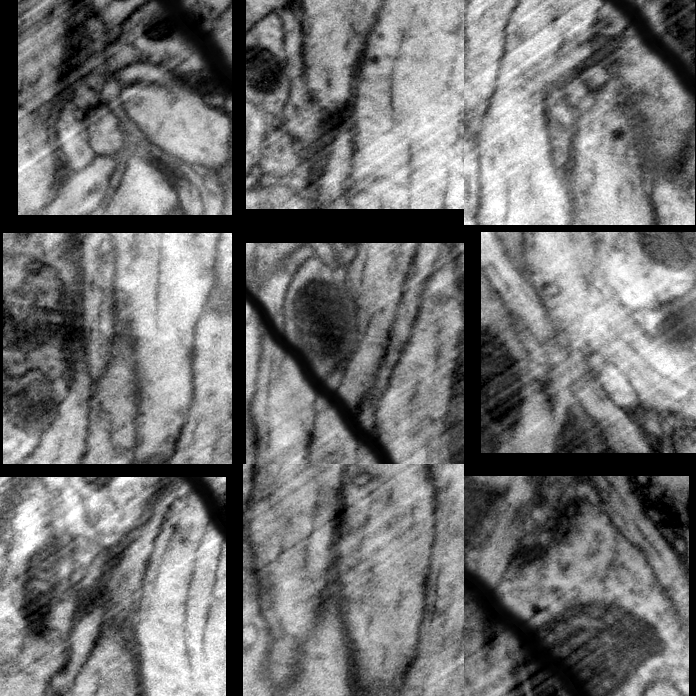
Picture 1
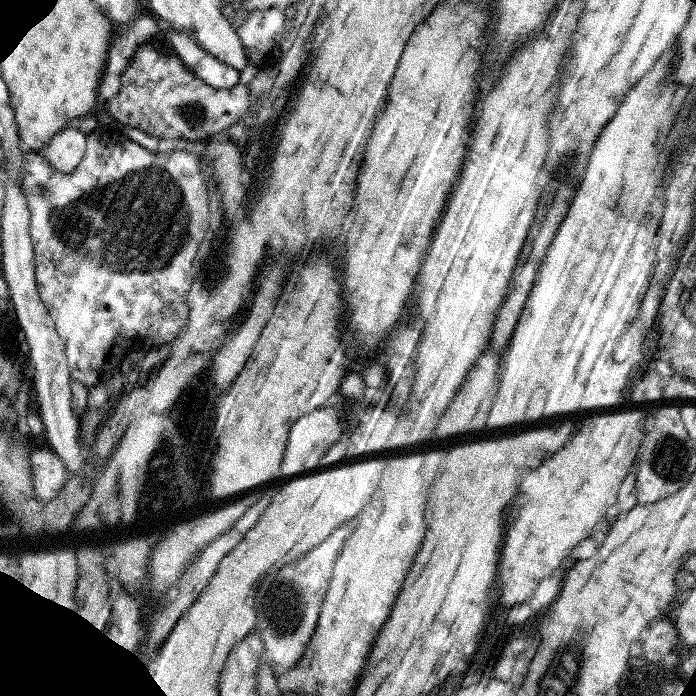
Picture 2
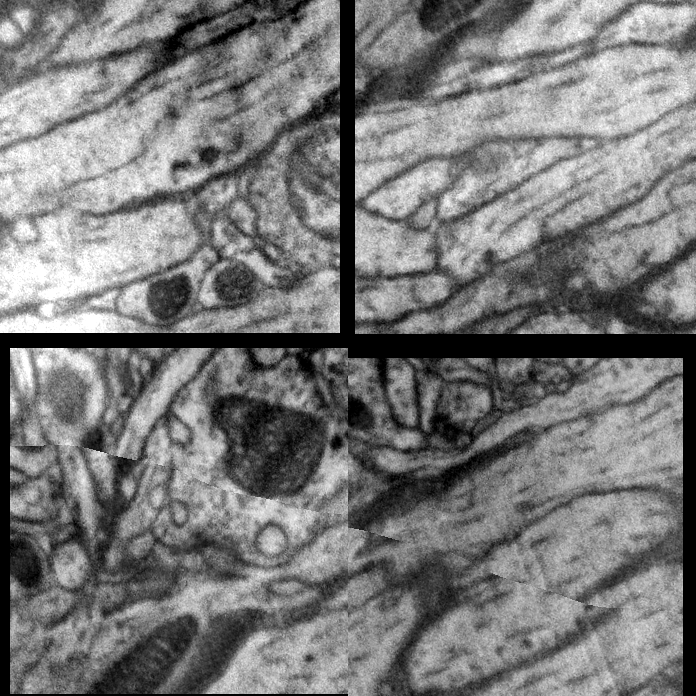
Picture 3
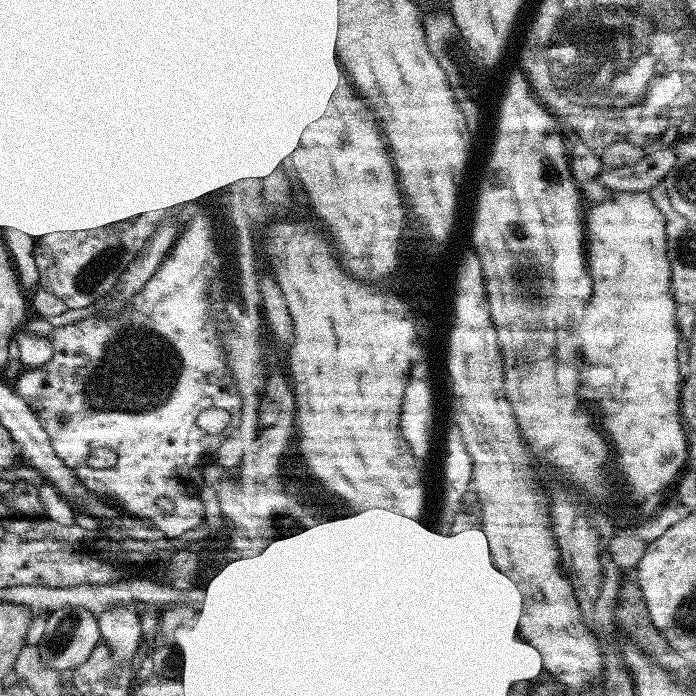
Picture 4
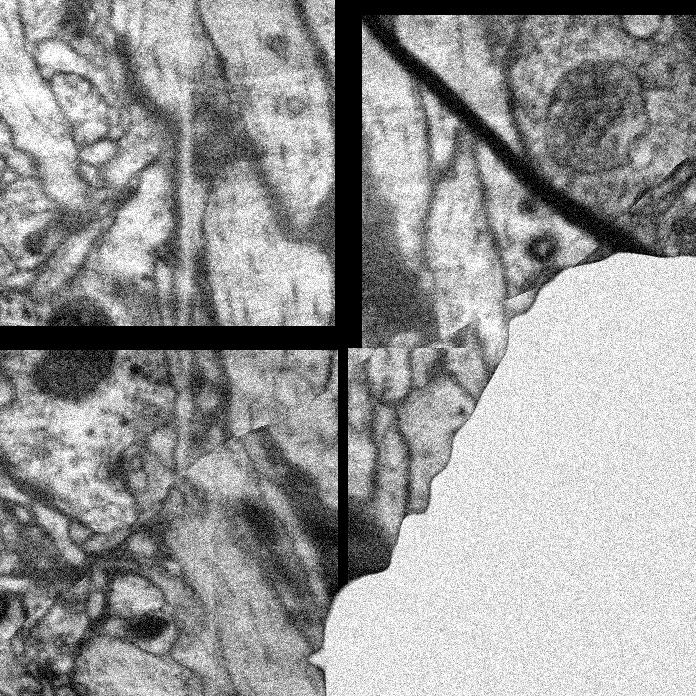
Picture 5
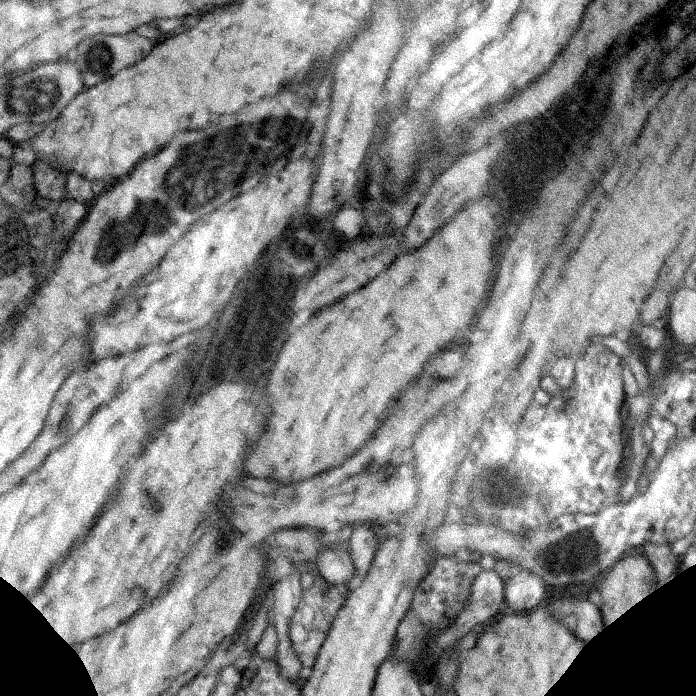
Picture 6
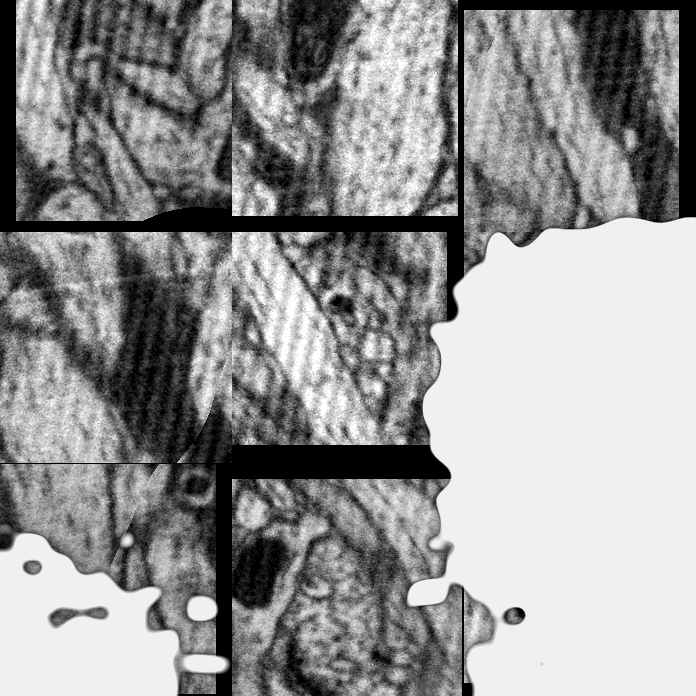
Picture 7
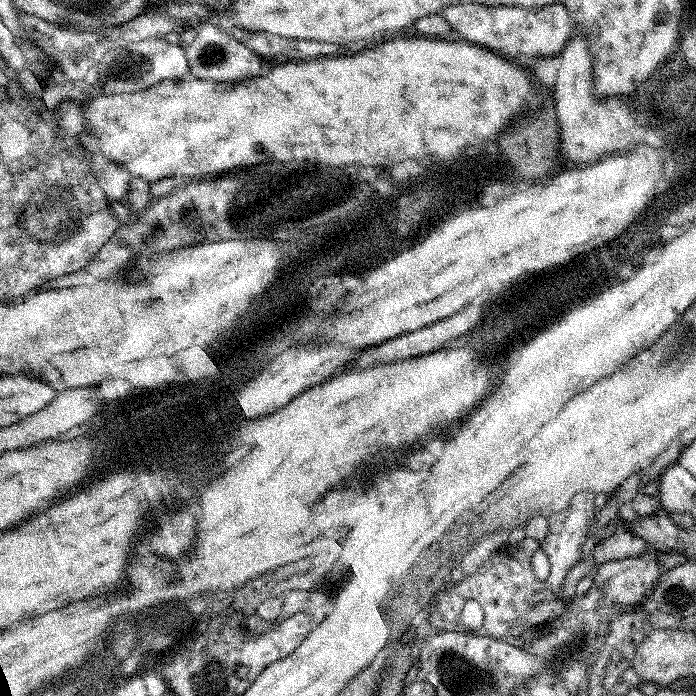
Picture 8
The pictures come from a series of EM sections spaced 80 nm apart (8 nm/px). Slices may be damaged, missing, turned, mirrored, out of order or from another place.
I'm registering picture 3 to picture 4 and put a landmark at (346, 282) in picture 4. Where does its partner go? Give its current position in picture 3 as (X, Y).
(412, 639)

